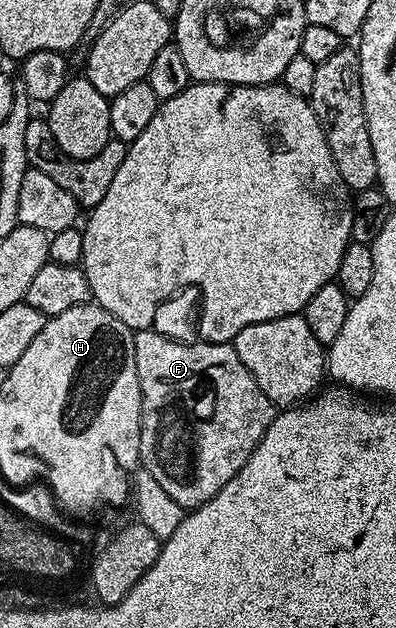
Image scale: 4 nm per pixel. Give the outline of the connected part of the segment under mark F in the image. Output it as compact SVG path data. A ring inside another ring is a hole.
M152 327L139 329L134 334L136 347L136 375L142 392L142 426L138 456L141 468L151 473L152 479L164 487L185 511L200 507L212 499L230 479L248 463L252 451L264 439L264 431L272 423L276 406L260 391L256 379L240 363L233 344L185 345L160 335Z

